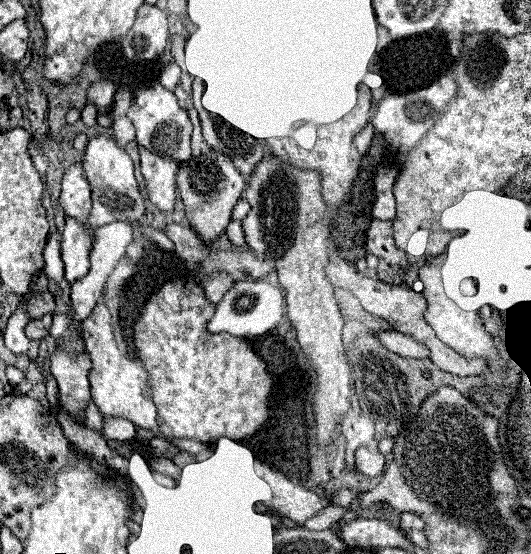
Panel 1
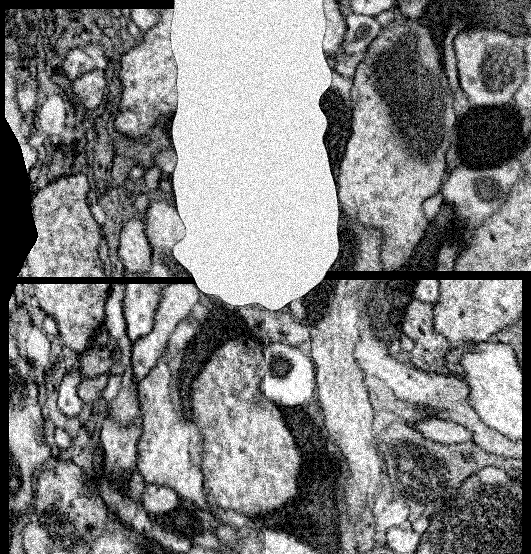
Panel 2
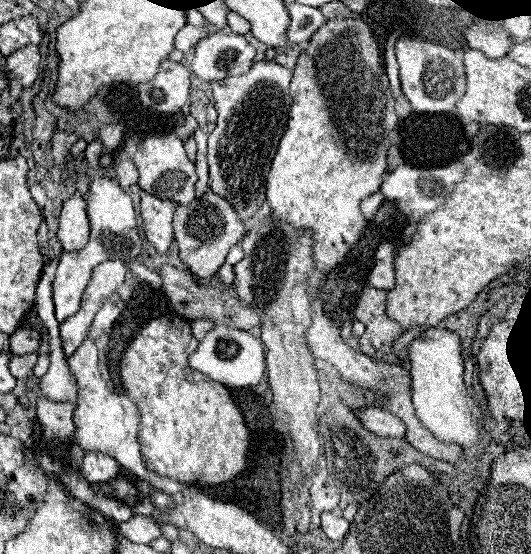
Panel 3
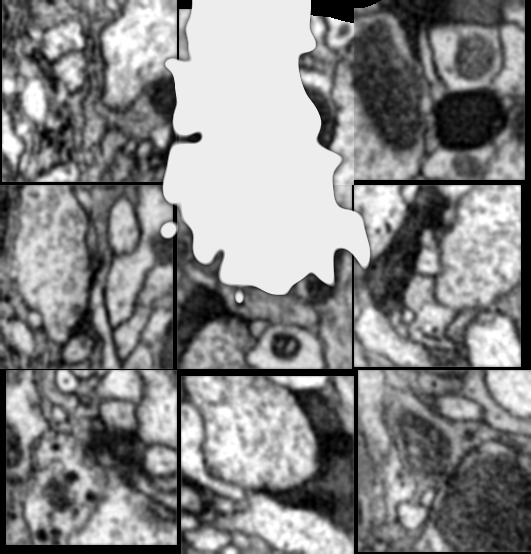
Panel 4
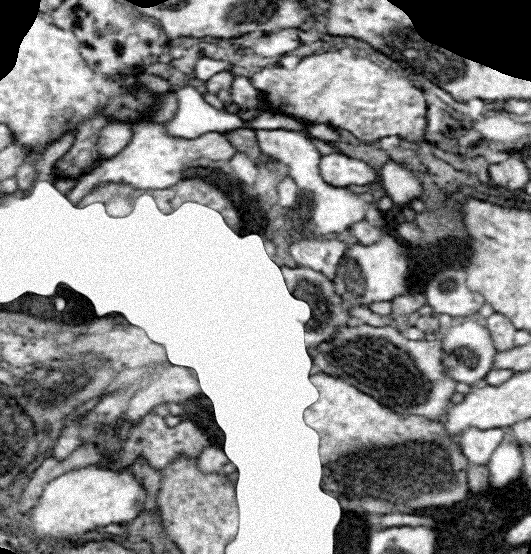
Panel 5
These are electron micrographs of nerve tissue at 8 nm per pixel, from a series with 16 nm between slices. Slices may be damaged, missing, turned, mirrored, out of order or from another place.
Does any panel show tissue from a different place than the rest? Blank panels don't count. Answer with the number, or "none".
none

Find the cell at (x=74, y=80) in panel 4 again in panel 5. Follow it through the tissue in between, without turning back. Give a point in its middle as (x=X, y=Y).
(x=513, y=175)

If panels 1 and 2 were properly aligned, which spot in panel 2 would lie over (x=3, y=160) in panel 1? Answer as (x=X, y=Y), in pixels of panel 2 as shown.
(x=62, y=204)

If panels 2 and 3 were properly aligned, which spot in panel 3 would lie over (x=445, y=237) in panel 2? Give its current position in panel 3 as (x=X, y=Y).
(x=383, y=233)

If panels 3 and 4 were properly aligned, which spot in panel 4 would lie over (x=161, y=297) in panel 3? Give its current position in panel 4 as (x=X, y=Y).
(x=217, y=299)

